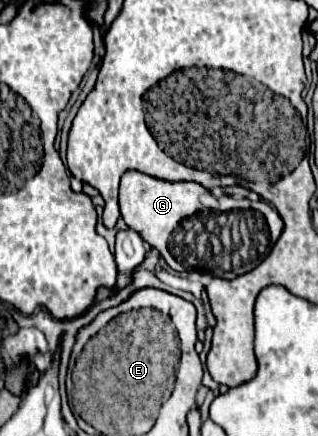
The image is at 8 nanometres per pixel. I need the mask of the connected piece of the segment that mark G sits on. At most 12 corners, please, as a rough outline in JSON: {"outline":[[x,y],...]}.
{"outline":[[140,171],[120,181],[120,213],[170,267],[174,229],[204,211],[198,183]]}

